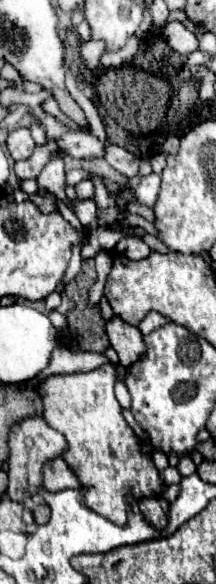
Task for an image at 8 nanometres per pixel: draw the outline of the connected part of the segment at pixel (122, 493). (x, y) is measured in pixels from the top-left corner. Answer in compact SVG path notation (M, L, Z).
M106 363L88 373L50 375L40 383L40 393L46 423L66 437L68 445L62 459L84 489L82 505L124 527L132 505L142 497L160 497L166 491L166 483L122 417L122 407L114 397L114 383L114 367Z

